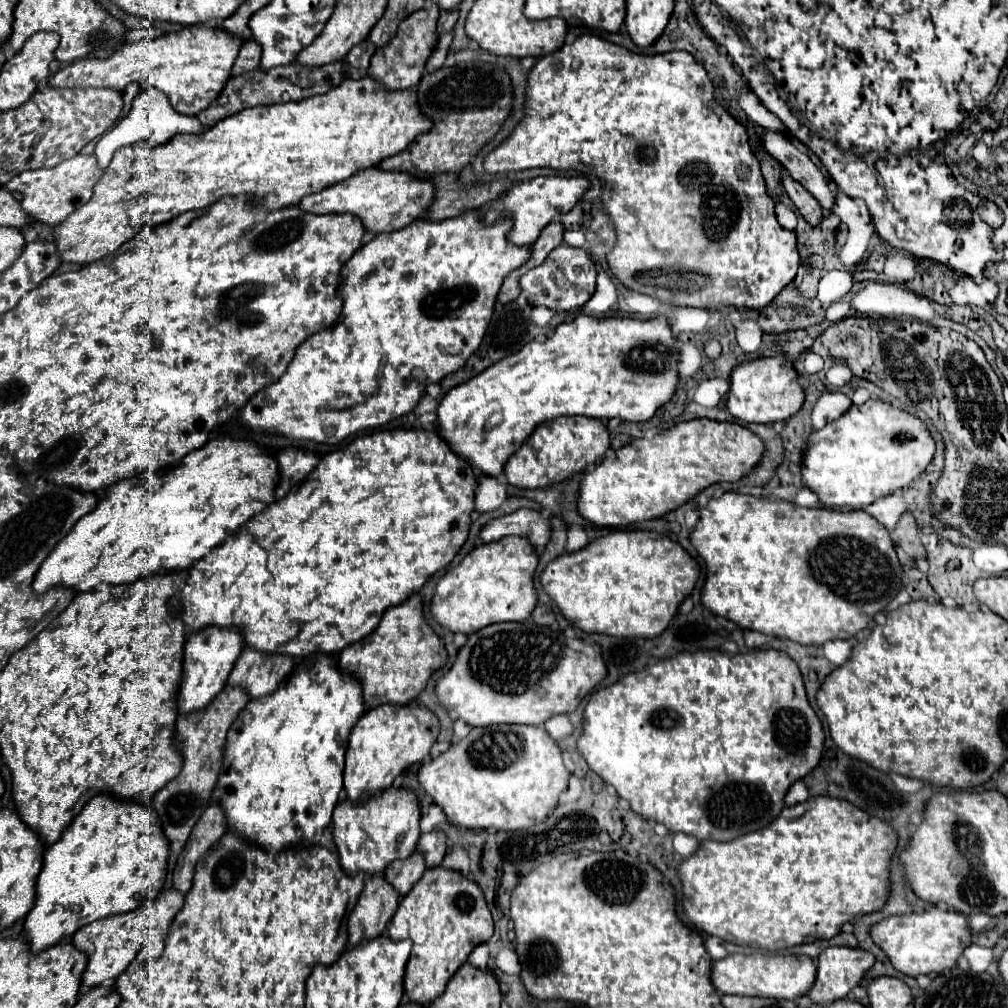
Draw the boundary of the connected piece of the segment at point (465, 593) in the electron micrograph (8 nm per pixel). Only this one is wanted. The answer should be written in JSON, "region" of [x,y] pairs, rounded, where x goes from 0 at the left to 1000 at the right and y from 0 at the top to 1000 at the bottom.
{"region":[[[507,531],[491,539],[479,539],[434,578],[428,608],[451,628],[471,628],[497,616],[521,616],[533,600],[529,578],[533,559],[535,551],[521,533]]]}

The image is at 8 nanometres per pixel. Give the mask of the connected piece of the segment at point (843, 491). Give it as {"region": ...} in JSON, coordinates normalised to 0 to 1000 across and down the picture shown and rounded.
{"region":[[[862,396],[856,402],[844,402],[844,406],[832,416],[818,422],[818,426],[807,428],[803,434],[803,441],[797,453],[797,479],[813,491],[818,503],[844,503],[856,505],[866,497],[888,489],[890,485],[898,485],[908,473],[912,473],[926,455],[928,436],[922,430],[920,422],[884,400]]]}

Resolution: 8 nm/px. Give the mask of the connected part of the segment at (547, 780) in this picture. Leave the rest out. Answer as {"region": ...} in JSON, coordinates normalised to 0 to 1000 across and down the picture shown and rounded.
{"region":[[[487,719],[469,721],[467,727],[449,737],[434,753],[420,757],[416,763],[416,777],[424,789],[441,805],[445,816],[463,822],[497,822],[515,824],[541,814],[549,801],[553,801],[555,789],[563,783],[564,765],[559,757],[555,739],[545,731],[539,721],[529,719]]]}

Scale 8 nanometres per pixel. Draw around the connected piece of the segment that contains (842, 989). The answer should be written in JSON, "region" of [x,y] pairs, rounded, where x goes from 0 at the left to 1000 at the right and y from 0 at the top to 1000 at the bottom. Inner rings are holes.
{"region":[[[820,939],[813,947],[811,971],[803,985],[809,995],[824,995],[838,991],[846,979],[850,979],[858,965],[866,959],[868,947],[856,941]]]}

